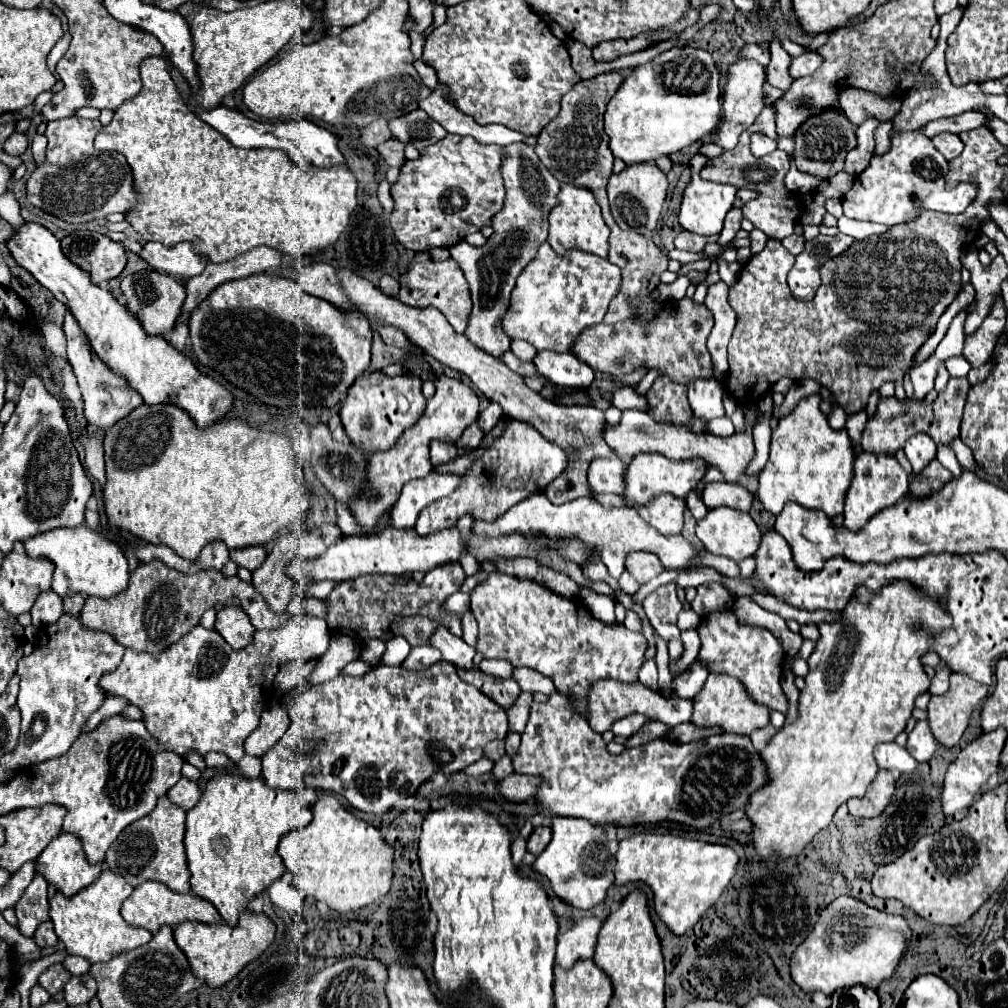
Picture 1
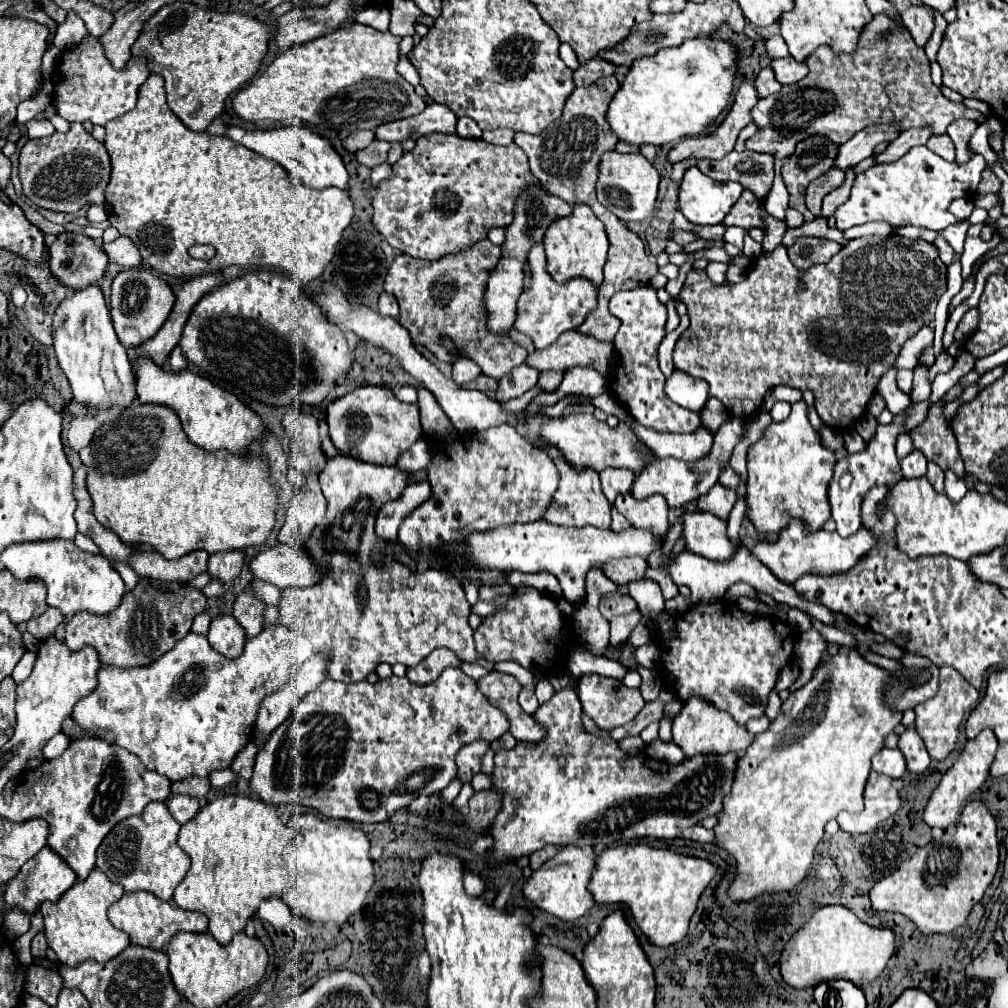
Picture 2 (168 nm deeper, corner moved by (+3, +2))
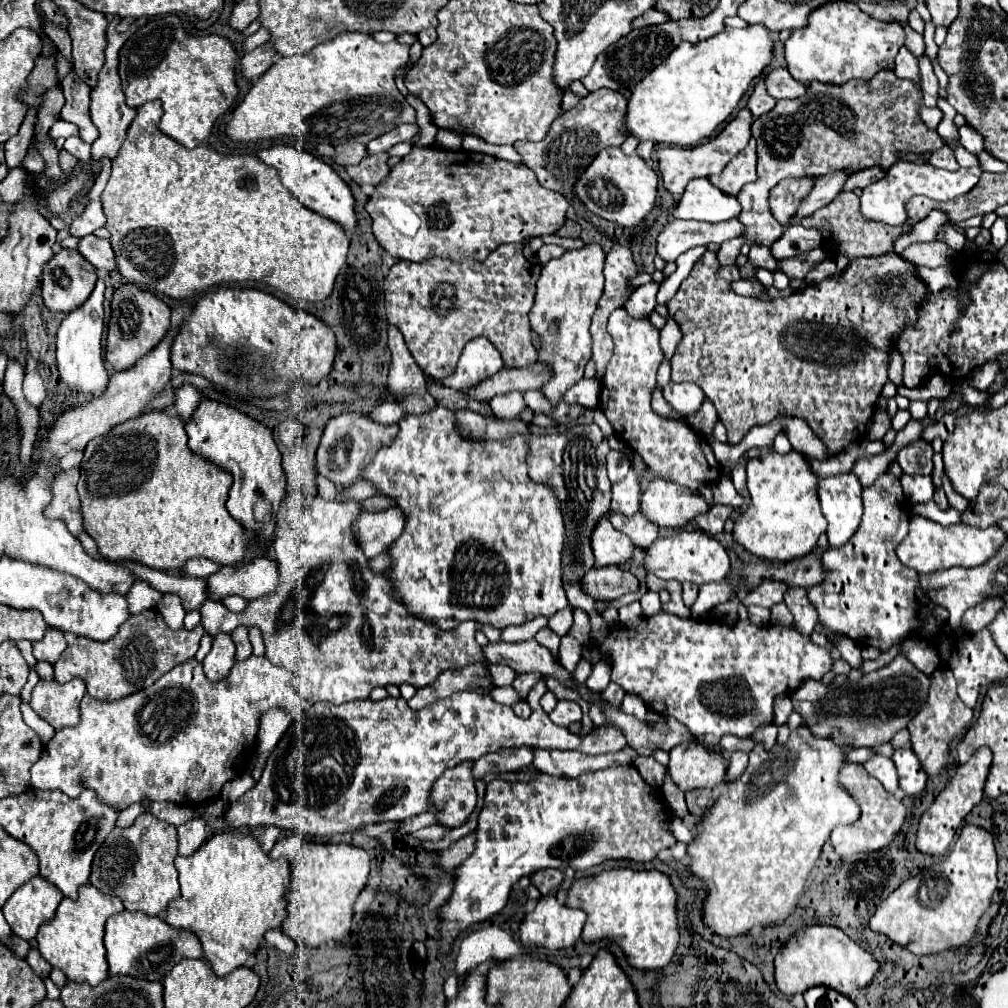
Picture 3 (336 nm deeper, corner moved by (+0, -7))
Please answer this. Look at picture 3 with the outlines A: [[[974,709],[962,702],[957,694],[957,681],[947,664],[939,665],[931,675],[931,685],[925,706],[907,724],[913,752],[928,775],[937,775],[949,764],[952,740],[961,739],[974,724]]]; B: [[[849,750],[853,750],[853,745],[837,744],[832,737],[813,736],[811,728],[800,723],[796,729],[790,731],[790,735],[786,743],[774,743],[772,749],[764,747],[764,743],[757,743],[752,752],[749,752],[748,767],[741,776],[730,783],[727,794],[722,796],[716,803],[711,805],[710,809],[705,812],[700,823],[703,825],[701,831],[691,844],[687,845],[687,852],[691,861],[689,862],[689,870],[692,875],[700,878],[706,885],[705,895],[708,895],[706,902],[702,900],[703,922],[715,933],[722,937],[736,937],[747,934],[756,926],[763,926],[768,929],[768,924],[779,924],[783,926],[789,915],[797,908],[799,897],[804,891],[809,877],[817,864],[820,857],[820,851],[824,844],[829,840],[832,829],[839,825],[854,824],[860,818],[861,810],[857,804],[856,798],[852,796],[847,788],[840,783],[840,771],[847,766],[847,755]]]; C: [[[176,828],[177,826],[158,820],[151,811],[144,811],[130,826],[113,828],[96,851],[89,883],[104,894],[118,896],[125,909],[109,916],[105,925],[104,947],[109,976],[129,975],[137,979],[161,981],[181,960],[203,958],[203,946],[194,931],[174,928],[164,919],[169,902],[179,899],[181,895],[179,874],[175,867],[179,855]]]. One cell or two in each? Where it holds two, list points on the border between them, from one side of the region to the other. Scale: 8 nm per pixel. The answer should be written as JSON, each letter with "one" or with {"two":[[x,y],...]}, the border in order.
{"A":"one","B":"one","C":{"two":[[125,910],[141,910],[149,915],[157,915],[163,918]]}}

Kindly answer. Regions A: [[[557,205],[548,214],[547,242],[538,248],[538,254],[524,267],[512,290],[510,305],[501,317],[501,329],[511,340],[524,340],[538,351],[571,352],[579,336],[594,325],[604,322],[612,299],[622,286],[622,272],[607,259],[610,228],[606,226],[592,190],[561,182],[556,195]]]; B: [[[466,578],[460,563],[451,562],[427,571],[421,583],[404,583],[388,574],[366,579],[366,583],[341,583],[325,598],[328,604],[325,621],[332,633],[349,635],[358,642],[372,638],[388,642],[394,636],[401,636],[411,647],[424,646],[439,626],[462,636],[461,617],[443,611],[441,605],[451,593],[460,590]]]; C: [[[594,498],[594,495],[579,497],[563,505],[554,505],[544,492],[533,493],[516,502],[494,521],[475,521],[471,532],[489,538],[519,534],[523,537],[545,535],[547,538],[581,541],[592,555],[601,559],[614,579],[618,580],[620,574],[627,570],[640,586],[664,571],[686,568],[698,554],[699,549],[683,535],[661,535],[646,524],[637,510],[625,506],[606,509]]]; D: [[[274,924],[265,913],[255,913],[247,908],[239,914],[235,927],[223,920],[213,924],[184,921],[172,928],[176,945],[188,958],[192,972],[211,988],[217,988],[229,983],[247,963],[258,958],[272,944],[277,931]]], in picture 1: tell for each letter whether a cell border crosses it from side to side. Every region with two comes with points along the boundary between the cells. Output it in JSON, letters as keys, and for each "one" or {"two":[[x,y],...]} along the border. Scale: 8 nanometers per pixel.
{"A":{"two":[[547,241],[559,254],[569,247],[575,247],[606,258]]},"B":"one","C":{"two":[[625,569],[625,557],[633,550],[652,552],[667,569]]},"D":"one"}

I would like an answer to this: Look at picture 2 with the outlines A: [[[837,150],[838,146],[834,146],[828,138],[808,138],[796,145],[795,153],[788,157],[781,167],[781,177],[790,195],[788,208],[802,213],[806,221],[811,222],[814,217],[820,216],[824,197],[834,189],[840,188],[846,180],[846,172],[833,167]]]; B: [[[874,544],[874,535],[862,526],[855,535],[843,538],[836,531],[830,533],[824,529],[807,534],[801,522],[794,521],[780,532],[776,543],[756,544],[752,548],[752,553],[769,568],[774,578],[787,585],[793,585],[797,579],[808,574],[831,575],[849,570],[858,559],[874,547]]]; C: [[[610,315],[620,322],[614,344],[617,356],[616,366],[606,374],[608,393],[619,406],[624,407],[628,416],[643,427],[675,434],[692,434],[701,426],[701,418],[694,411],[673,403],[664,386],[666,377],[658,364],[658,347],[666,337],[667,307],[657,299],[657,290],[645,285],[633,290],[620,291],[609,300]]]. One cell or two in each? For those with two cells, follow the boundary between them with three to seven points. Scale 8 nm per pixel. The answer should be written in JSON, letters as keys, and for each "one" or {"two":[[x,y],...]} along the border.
{"A":{"two":[[832,167],[817,176],[806,187],[804,204],[814,216]]},"B":"one","C":"one"}

